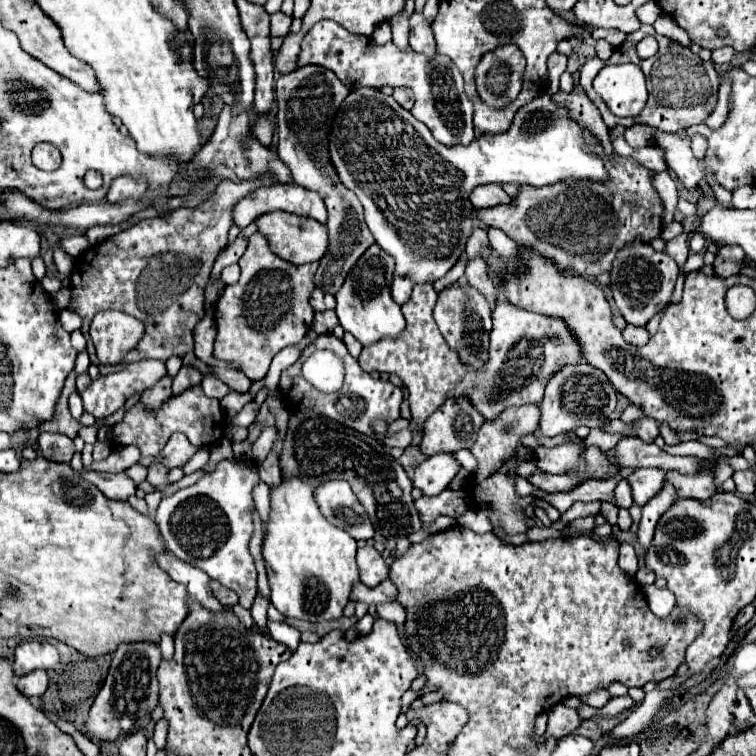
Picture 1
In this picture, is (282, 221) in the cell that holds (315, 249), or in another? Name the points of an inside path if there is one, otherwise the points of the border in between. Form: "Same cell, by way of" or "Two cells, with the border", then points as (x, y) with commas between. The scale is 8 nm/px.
Same cell, by way of (307, 246)

